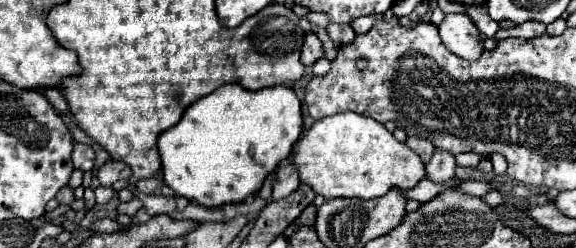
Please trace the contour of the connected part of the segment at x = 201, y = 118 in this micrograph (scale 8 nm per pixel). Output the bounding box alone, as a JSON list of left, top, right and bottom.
[158,83,302,207]

